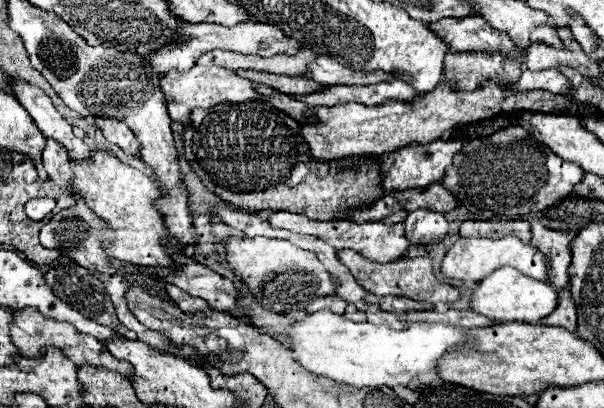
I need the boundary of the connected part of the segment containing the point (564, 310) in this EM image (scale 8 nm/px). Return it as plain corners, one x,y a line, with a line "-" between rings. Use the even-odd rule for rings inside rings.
568,286
564,290
560,290
558,300
560,300
558,308
550,316
542,318
542,324
562,326
568,332
574,332
576,330
576,306
574,306
574,298
572,298
572,292
570,292

